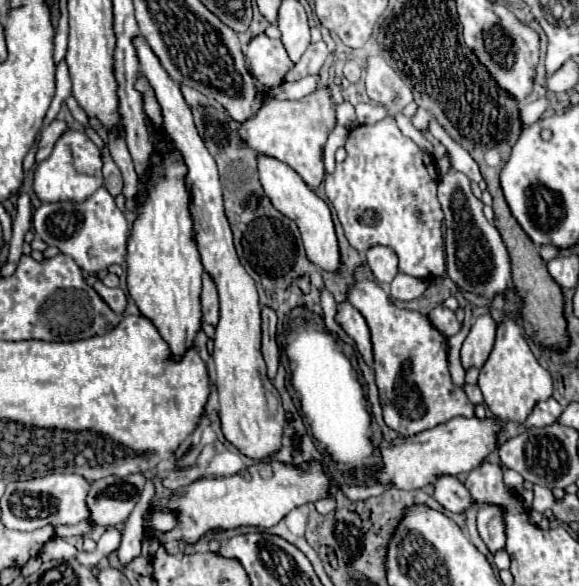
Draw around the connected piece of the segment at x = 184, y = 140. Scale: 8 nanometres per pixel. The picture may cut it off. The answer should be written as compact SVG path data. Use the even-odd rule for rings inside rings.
M139 34L135 38L135 52L139 58L139 76L145 78L161 106L163 112L163 128L157 130L153 122L145 116L145 124L153 138L153 150L157 154L179 152L187 166L185 184L191 192L191 220L195 226L195 244L201 256L201 264L207 274L211 274L221 302L221 318L215 328L215 350L213 350L213 364L215 364L215 386L219 392L221 408L221 428L225 438L237 446L249 458L265 458L277 452L283 444L283 422L285 412L281 406L279 392L273 388L269 378L265 376L265 362L261 356L261 306L257 298L257 288L253 278L241 266L235 248L231 228L227 224L223 212L223 194L217 176L215 160L211 158L207 146L203 146L203 138L195 130L193 114L189 104L185 102L181 88L177 82L171 80L167 70L147 40Z

